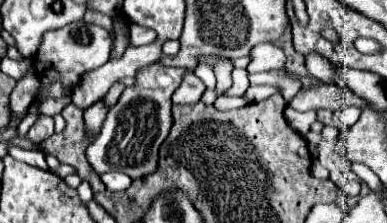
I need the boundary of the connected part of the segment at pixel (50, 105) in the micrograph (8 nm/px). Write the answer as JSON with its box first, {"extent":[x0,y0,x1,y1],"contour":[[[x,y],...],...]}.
{"extent":[39,96,71,116],"contour":[[[69,96],[63,98],[63,100],[43,100],[43,102],[39,102],[39,112],[47,114],[47,116],[53,116],[53,114],[61,112],[69,102],[71,102]]]}

